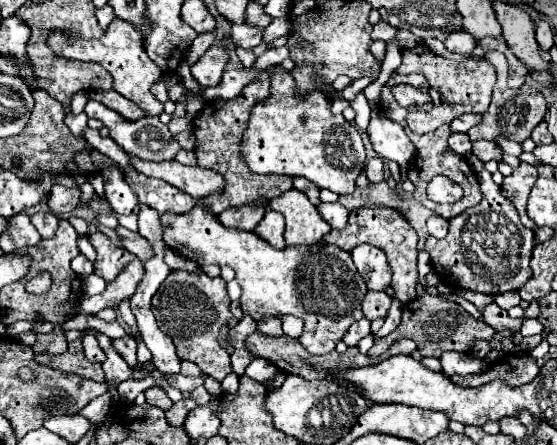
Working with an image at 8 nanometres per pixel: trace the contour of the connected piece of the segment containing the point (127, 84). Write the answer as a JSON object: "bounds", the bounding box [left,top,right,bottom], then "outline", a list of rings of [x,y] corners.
{"bounds":[48,19,164,115],"outline":[[[112,19],[112,23],[108,25],[106,33],[102,39],[98,41],[76,41],[76,43],[66,43],[64,35],[56,33],[50,37],[48,45],[62,57],[66,59],[78,59],[78,61],[92,61],[102,65],[114,79],[112,89],[118,91],[120,95],[124,95],[126,99],[134,101],[140,109],[144,109],[148,115],[160,115],[164,109],[164,105],[150,93],[150,87],[154,81],[158,81],[162,77],[158,65],[146,55],[146,49],[142,45],[142,35],[138,31],[138,27],[130,25],[124,19]]]}

